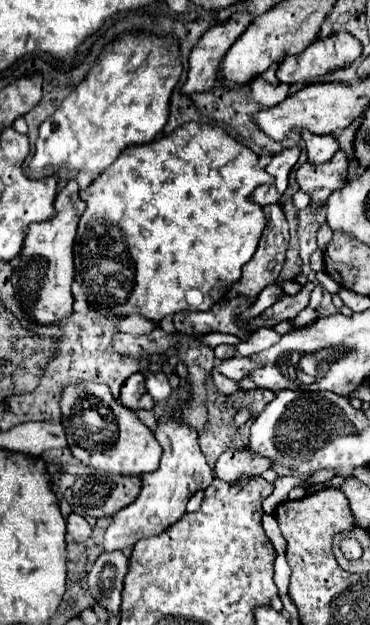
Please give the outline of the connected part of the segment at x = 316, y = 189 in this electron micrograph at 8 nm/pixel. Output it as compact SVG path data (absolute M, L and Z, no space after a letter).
M339 150L329 164L321 164L319 168L311 164L303 164L297 170L299 188L311 196L311 208L319 208L325 204L331 192L343 188L347 178L347 156Z

